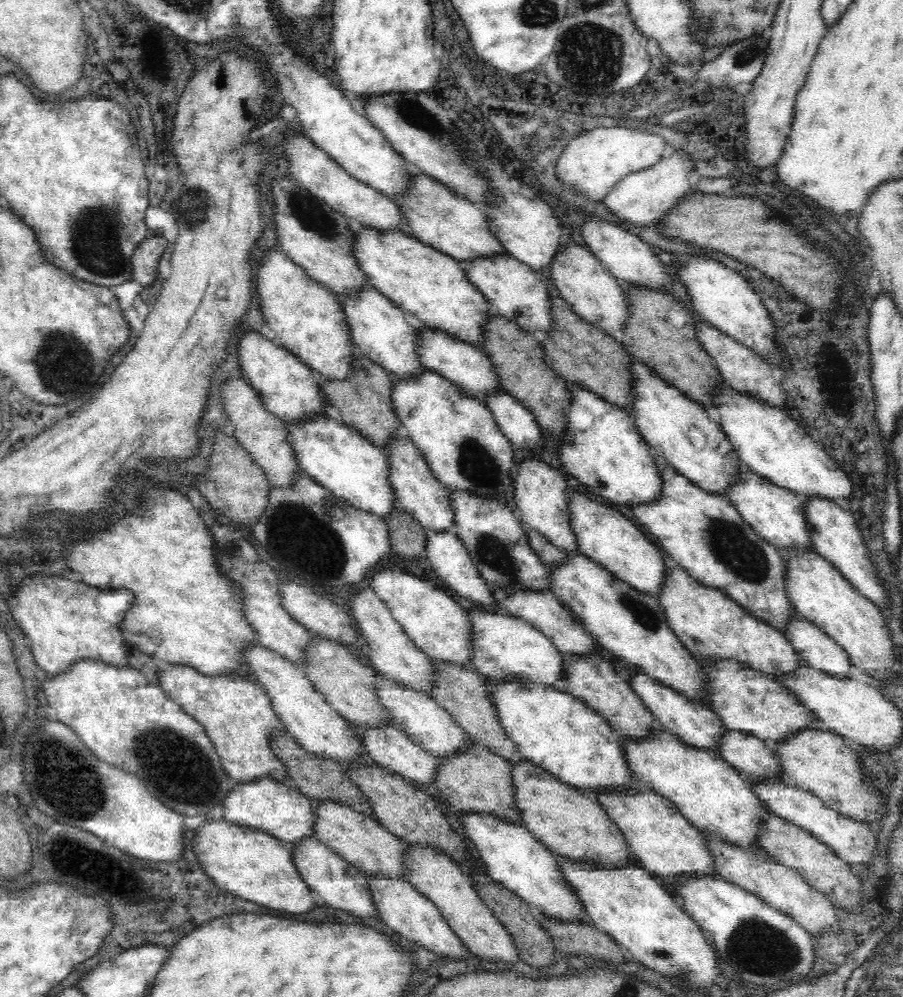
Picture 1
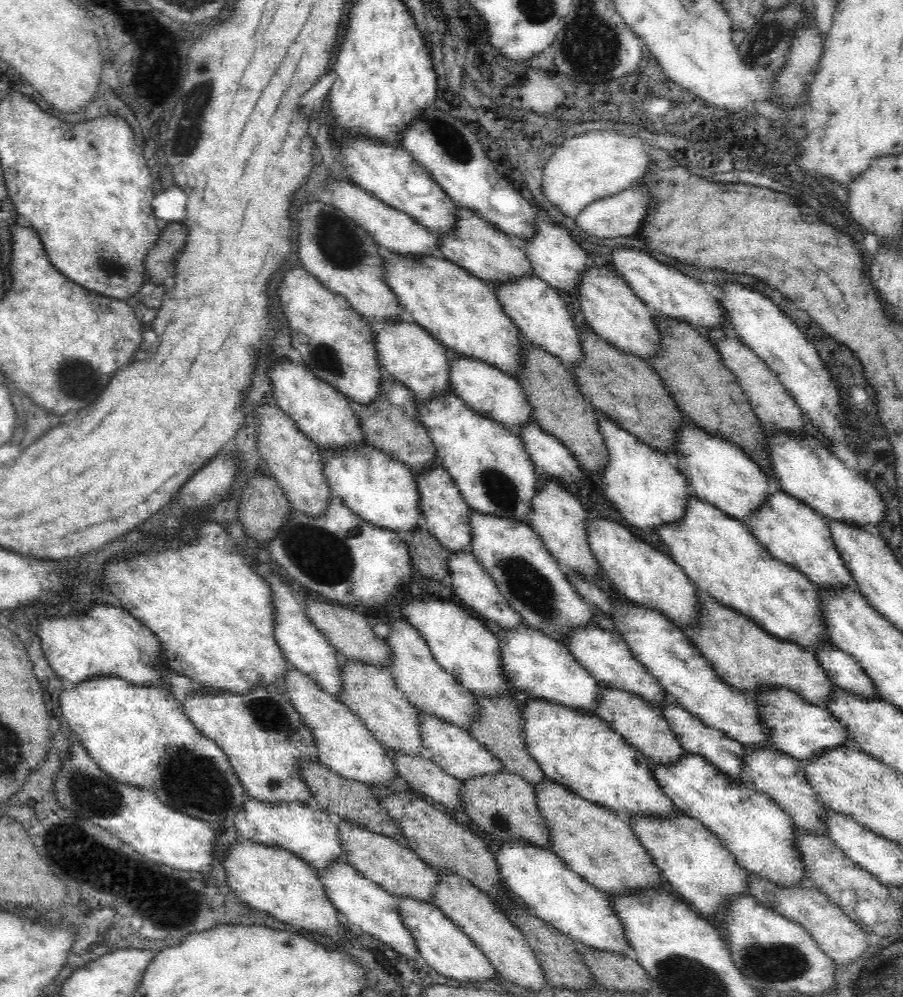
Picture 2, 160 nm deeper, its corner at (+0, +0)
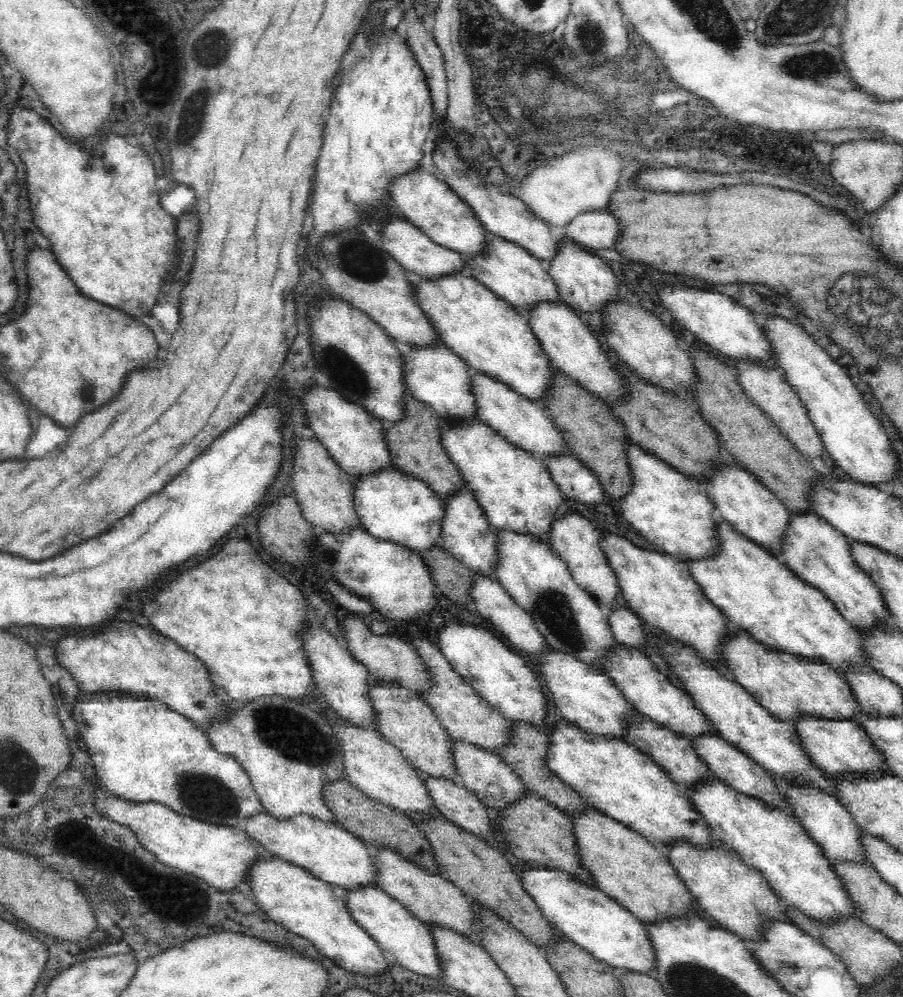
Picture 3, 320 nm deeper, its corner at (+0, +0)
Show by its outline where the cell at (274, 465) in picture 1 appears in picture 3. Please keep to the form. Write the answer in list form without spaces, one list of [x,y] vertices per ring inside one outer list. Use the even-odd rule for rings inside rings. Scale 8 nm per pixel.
[[[296,440],[296,444],[292,446],[292,462],[292,494],[298,496],[297,503],[308,522],[327,533],[346,533],[349,529],[362,528],[355,511],[353,478],[336,464],[326,448],[322,448],[322,443],[316,440]]]

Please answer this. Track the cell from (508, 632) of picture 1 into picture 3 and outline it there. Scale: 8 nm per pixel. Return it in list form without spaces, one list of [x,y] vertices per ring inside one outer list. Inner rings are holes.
[[[557,651],[550,652],[536,664],[546,680],[546,686],[550,686],[553,706],[556,706],[554,713],[562,719],[573,721],[586,732],[622,740],[624,729],[627,728],[626,718],[630,718],[635,710],[607,675],[597,672],[596,667],[585,664],[574,656]]]

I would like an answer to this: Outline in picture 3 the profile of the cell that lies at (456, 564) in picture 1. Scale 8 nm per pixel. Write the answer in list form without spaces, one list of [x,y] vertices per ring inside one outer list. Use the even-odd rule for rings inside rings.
[[[475,575],[471,586],[471,598],[476,604],[476,610],[490,624],[493,624],[494,628],[502,633],[502,636],[508,638],[514,648],[522,651],[522,653],[526,653],[528,656],[534,657],[540,657],[546,652],[546,648],[549,646],[544,636],[540,634],[536,624],[534,624],[530,614],[516,604],[516,601],[504,590],[504,587],[496,578]]]

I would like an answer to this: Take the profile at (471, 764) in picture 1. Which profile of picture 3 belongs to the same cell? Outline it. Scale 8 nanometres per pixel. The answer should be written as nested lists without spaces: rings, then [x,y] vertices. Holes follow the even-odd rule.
[[[528,794],[524,800],[514,801],[504,806],[504,812],[500,812],[496,818],[496,826],[498,826],[496,830],[504,834],[504,844],[510,846],[508,850],[512,850],[510,857],[513,860],[531,865],[544,865],[546,869],[562,870],[574,875],[590,887],[597,888],[589,872],[579,862],[571,817],[550,801]]]

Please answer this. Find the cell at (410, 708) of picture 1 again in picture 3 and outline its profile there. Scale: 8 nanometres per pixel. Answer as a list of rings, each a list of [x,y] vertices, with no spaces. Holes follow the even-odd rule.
[[[452,740],[452,758],[460,784],[477,796],[481,803],[491,810],[502,809],[511,802],[518,801],[527,790],[520,778],[499,755],[478,748],[477,745]]]

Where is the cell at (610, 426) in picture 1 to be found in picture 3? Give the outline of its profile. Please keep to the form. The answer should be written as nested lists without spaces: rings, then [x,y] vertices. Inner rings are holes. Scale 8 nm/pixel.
[[[627,442],[627,462],[631,470],[632,486],[622,498],[623,517],[636,529],[648,542],[656,546],[658,551],[672,555],[681,561],[695,561],[699,558],[710,557],[716,552],[715,526],[721,521],[710,497],[703,490],[702,485],[693,477],[679,473],[673,466],[658,459],[645,449]]]

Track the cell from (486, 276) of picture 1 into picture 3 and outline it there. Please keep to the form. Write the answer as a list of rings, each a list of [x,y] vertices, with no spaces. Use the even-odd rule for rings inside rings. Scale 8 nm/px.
[[[562,301],[540,304],[530,314],[529,325],[554,368],[560,369],[567,377],[574,379],[582,388],[604,402],[615,401],[623,396],[621,371],[614,368],[610,355],[602,349],[599,339],[592,335],[576,312],[564,306]]]

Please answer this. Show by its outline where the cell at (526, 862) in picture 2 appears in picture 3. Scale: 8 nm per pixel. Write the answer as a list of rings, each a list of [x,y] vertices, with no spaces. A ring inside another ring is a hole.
[[[528,868],[522,872],[521,883],[528,895],[534,899],[539,911],[546,916],[561,937],[578,944],[599,961],[614,970],[654,974],[655,950],[642,922],[610,898],[604,891],[590,887],[574,875],[557,869]]]

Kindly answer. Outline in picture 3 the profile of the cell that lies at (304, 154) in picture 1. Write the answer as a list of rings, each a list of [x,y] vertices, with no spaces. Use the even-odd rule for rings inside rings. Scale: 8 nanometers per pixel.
[[[395,214],[384,220],[384,228],[382,228],[382,242],[384,248],[398,261],[405,270],[414,272],[428,281],[435,281],[440,277],[445,277],[447,274],[464,273],[466,259],[460,253],[451,251],[449,248],[444,248],[442,245],[434,243],[432,239],[418,230],[416,226],[404,222],[404,218],[400,220]]]

